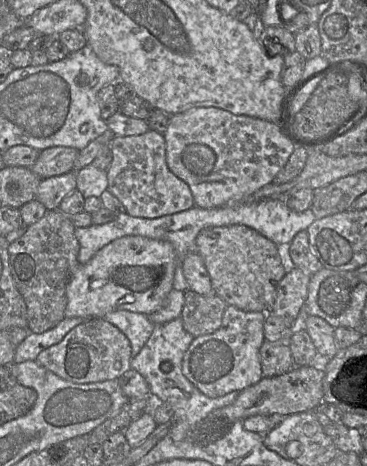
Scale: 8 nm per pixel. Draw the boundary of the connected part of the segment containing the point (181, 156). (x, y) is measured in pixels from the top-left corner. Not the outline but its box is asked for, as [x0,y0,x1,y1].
[164,108,295,208]

